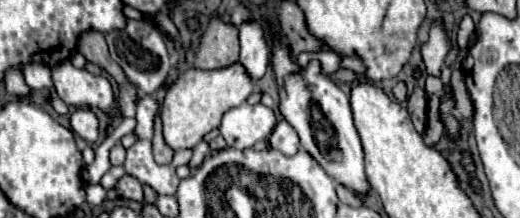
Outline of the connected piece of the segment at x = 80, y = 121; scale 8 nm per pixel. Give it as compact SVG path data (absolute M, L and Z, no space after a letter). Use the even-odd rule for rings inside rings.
M77 109L73 115L71 115L71 129L81 137L85 139L89 145L93 145L99 137L99 131L97 131L97 117L87 111L87 109Z

